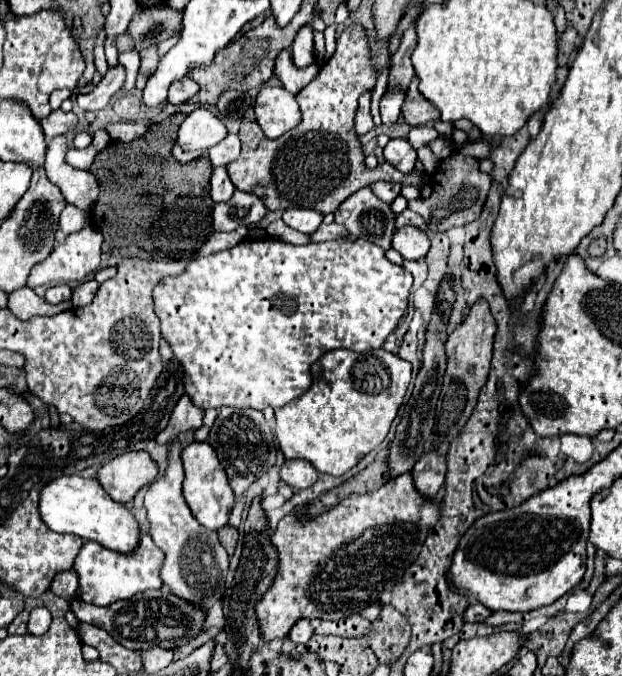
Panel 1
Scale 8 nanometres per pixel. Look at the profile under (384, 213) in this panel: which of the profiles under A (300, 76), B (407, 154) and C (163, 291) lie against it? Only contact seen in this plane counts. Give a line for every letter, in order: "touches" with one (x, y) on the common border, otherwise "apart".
A: apart
B: apart
C: touches (372, 243)

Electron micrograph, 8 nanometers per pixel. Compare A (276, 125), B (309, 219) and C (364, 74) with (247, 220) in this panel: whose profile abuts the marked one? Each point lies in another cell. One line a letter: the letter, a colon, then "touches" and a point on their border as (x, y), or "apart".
A: apart
B: apart
C: touches (256, 195)

